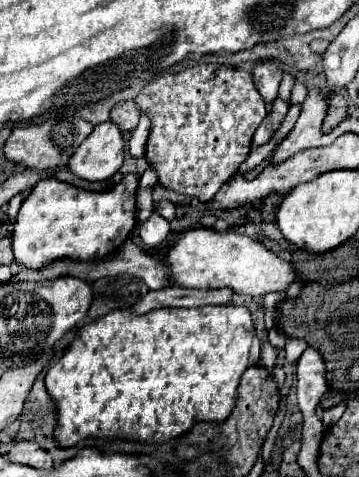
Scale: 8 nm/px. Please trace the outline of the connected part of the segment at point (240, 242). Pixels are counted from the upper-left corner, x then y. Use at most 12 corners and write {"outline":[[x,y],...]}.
{"outline":[[182,232],[164,262],[172,284],[282,292],[294,266],[262,242]]}

